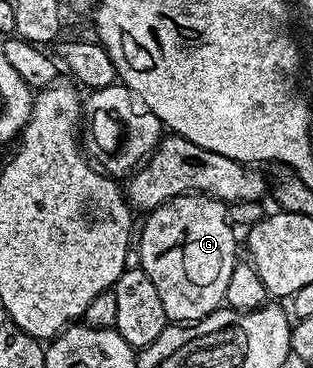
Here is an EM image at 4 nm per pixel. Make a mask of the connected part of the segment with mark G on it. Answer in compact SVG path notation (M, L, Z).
M181 193L178 197L171 198L170 201L165 201L158 208L149 210L146 221L146 226L142 229L142 238L137 238L136 241L136 257L140 260L140 268L146 272L148 279L152 279L152 283L156 283L156 292L160 294L160 303L164 303L164 315L167 322L170 323L193 323L204 319L212 311L216 311L226 300L226 292L228 291L228 279L232 279L232 271L236 264L234 252L237 251L238 245L234 242L234 229L230 226L230 221L226 218L227 206L219 201L216 197L211 197L209 193Z

